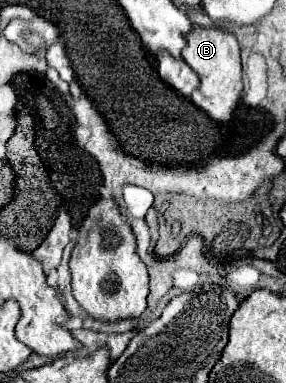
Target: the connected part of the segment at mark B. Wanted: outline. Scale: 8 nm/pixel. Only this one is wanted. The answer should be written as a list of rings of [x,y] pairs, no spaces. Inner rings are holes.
[[[200,26],[186,34],[186,48],[182,50],[182,60],[200,76],[200,88],[192,92],[192,102],[202,108],[210,118],[218,122],[228,122],[242,92],[242,66],[240,66],[240,46],[234,34],[220,26]]]

